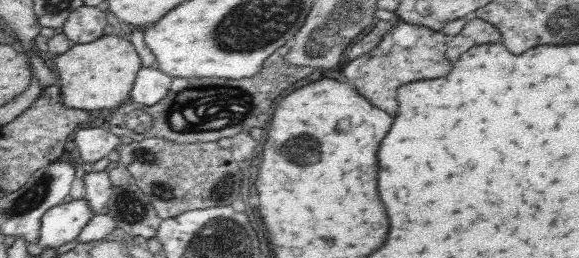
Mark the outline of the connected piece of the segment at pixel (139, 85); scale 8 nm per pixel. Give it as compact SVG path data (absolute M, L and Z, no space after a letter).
M141 67L130 92L131 100L147 106L157 104L169 92L173 79L157 67Z

